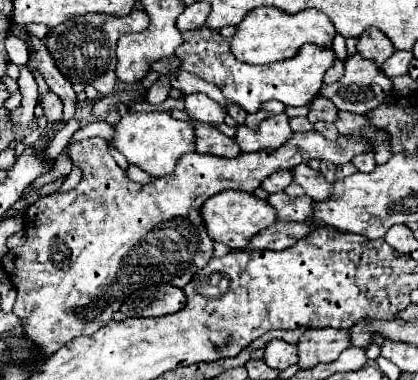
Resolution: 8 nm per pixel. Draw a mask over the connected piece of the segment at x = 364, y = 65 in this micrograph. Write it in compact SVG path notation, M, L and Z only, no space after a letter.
M353 55L345 61L345 75L333 85L323 85L319 95L333 101L341 111L367 113L383 103L387 91L391 91L391 79L369 59Z

